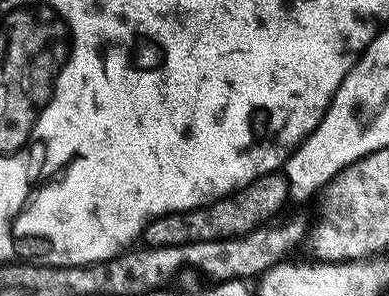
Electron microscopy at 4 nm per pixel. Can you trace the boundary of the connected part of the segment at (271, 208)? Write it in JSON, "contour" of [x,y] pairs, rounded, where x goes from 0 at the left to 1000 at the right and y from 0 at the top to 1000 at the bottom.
{"contour":[[[717,578],[684,584],[661,605],[650,605],[630,632],[604,642],[586,666],[542,679],[532,693],[512,693],[501,706],[478,706],[476,713],[427,720],[411,733],[396,733],[368,774],[362,814],[375,838],[401,841],[404,834],[465,834],[486,821],[548,821],[550,814],[589,807],[591,801],[625,801],[661,767],[704,750],[715,736],[707,730],[725,713],[728,689],[740,689],[740,679],[735,595]]]}

